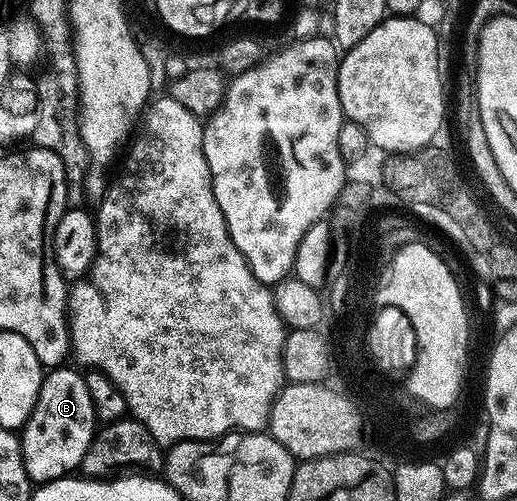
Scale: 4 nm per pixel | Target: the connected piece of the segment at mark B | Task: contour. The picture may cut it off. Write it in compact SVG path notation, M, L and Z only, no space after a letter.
M52 367L45 372L34 411L30 411L30 419L26 419L18 433L24 466L34 483L75 474L96 436L98 422L90 399L90 387L86 387L84 373L79 368L68 368Z

